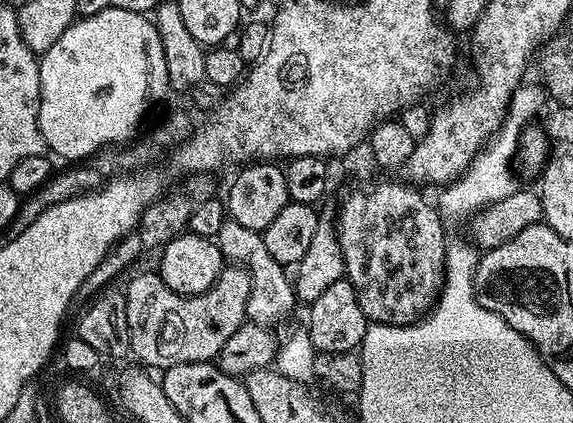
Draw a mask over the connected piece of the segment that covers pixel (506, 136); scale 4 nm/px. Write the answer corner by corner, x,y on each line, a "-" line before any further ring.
536,83
537,85
529,84
520,86
513,94
511,105
507,107
507,114
504,116
502,124
475,153
475,157
467,165
467,169
440,191
443,193
439,196
437,208
448,221
450,221
449,219
455,220
458,216
474,217
475,213
480,212
485,206
489,206
493,202
501,202
517,190
517,184
515,184
517,172
513,167
513,161
519,150
519,136
524,128
528,127
530,120
527,119
530,118
535,103
545,96
544,89
538,83

